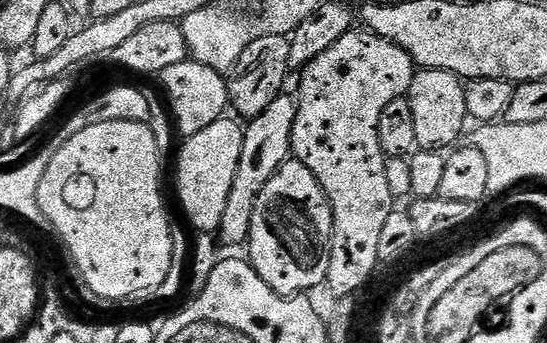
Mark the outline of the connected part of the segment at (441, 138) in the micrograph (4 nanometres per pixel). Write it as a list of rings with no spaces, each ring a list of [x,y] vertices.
[[[417,69],[406,97],[414,115],[416,145],[419,149],[444,152],[463,139],[460,137],[464,134],[464,125],[470,122],[466,112],[465,85],[465,79],[449,70]]]

